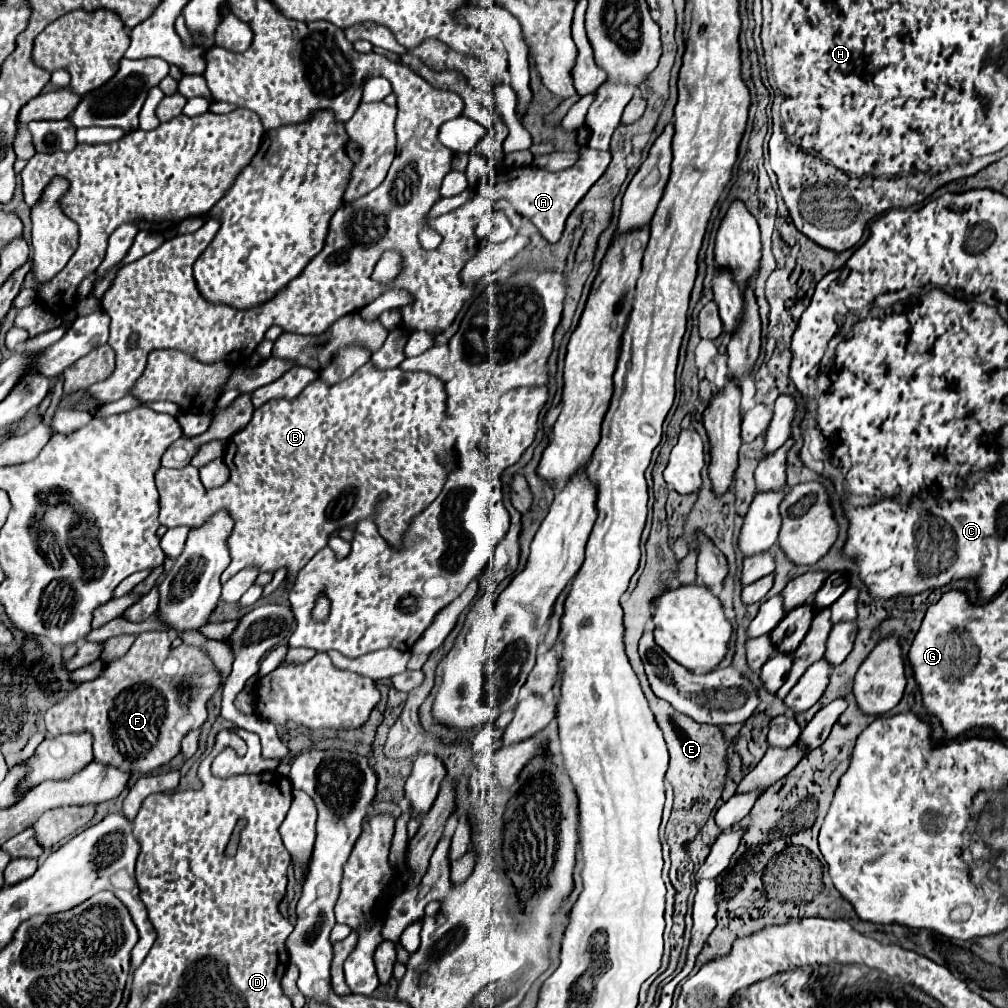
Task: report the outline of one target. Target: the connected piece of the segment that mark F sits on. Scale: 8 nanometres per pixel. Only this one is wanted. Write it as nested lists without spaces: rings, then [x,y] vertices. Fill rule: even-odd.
[[[152,631],[142,633],[136,637],[134,645],[128,653],[120,659],[106,663],[104,671],[86,683],[80,683],[68,697],[60,699],[46,711],[46,729],[48,733],[62,735],[62,733],[82,733],[90,731],[94,735],[94,759],[104,765],[114,765],[122,771],[132,773],[152,773],[154,769],[166,765],[174,755],[180,753],[180,743],[188,731],[202,727],[208,719],[208,701],[214,691],[224,683],[220,671],[214,667],[212,659],[202,647],[194,645],[180,645],[172,647],[172,641],[166,631]],[[168,657],[176,657],[180,661],[180,669],[174,677],[162,675],[162,663]]]

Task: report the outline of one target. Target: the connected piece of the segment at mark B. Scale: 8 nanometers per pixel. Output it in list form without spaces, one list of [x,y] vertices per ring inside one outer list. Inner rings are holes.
[[[368,361],[350,379],[340,381],[340,387],[316,381],[294,401],[274,399],[256,409],[248,427],[228,441],[226,465],[230,469],[230,479],[220,489],[204,489],[198,469],[192,465],[182,469],[158,469],[156,487],[160,491],[160,523],[166,527],[200,527],[216,511],[228,509],[234,519],[234,531],[228,539],[232,563],[220,579],[228,581],[240,569],[250,565],[260,567],[260,571],[288,567],[290,589],[296,573],[328,545],[332,533],[348,525],[352,527],[368,515],[374,515],[382,537],[394,549],[402,549],[404,531],[408,531],[412,519],[440,495],[446,483],[448,471],[440,465],[440,457],[454,449],[456,435],[452,427],[454,419],[446,415],[446,391],[440,379],[418,371],[380,371]],[[380,493],[388,493],[388,497],[378,505]]]

